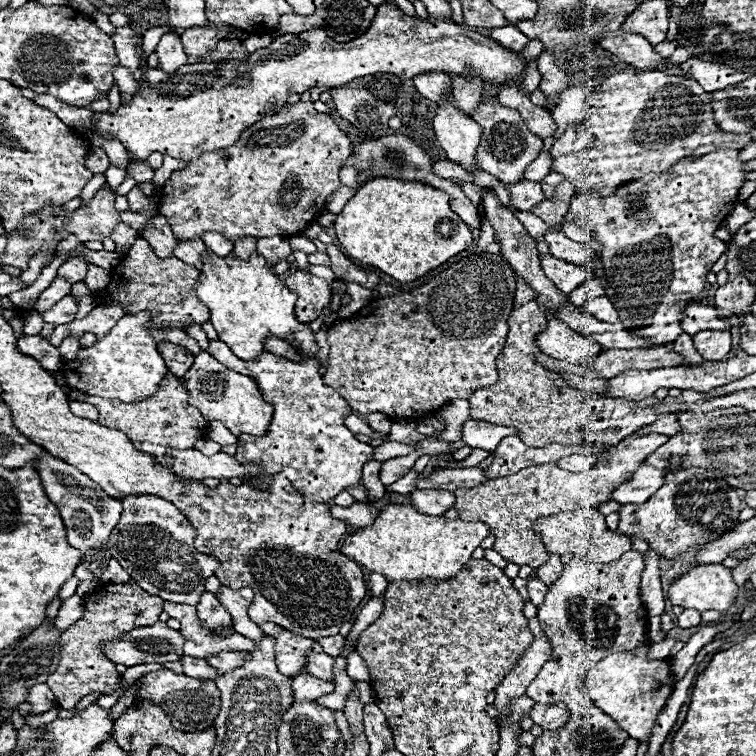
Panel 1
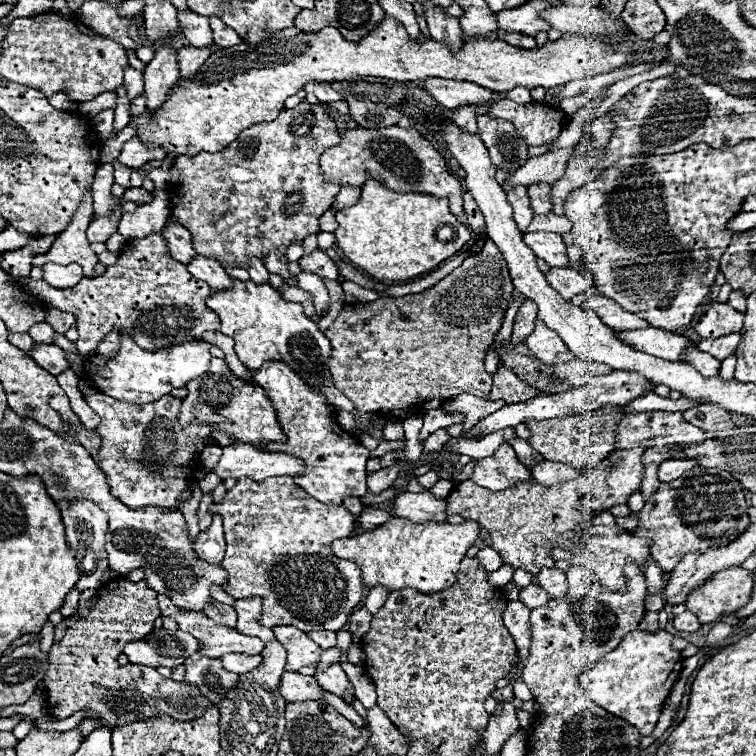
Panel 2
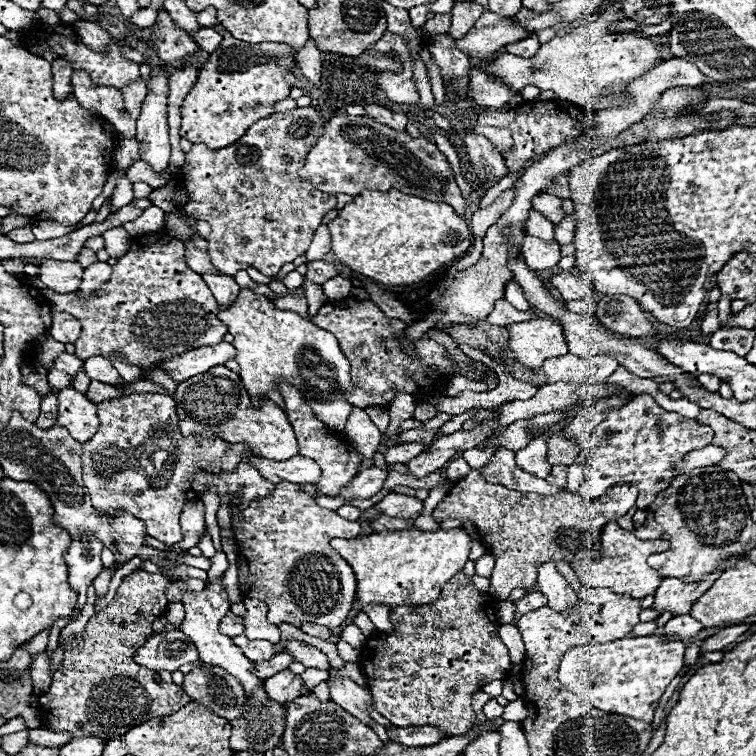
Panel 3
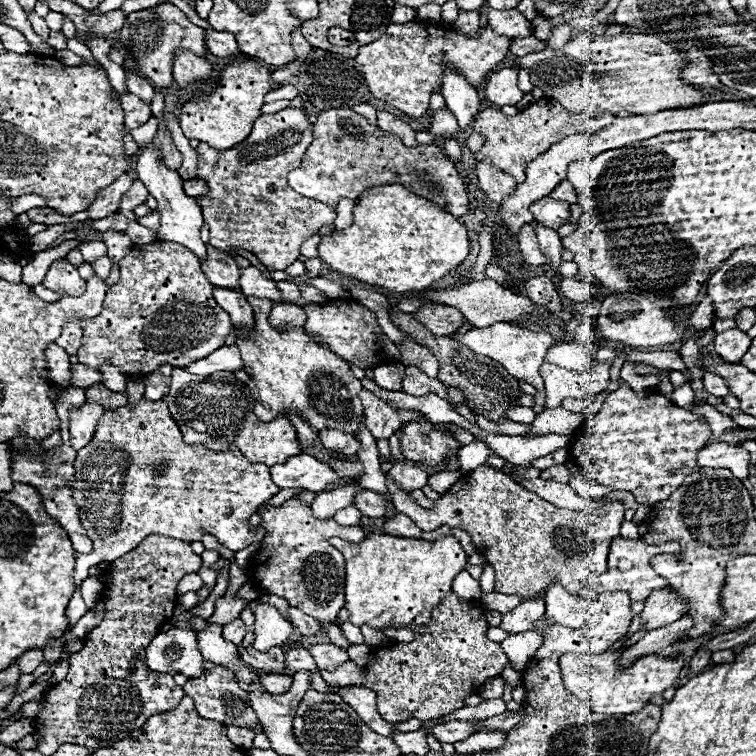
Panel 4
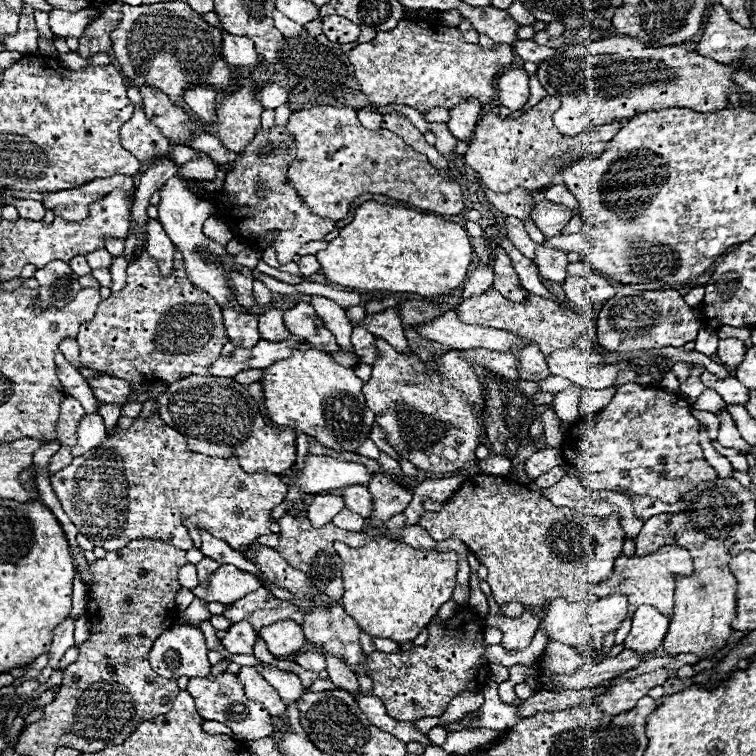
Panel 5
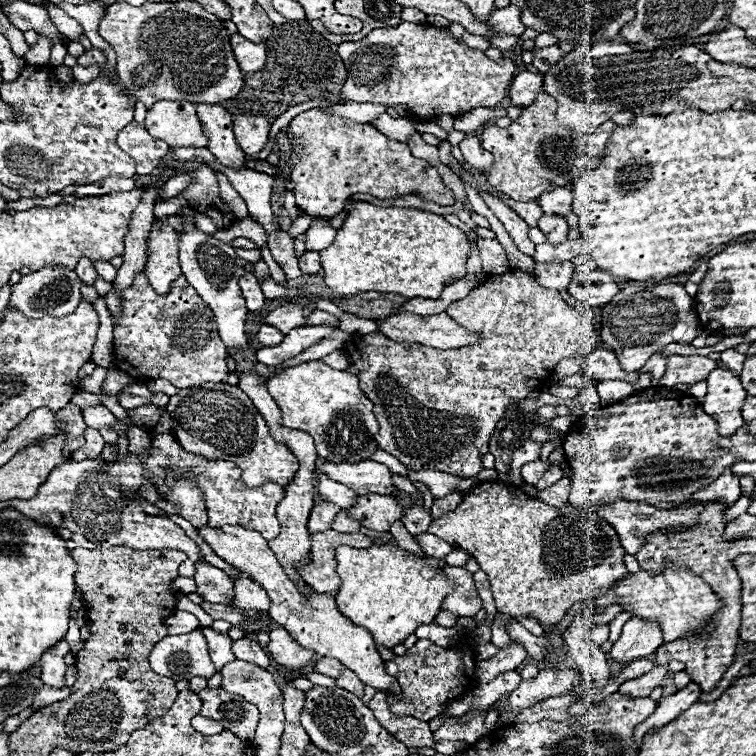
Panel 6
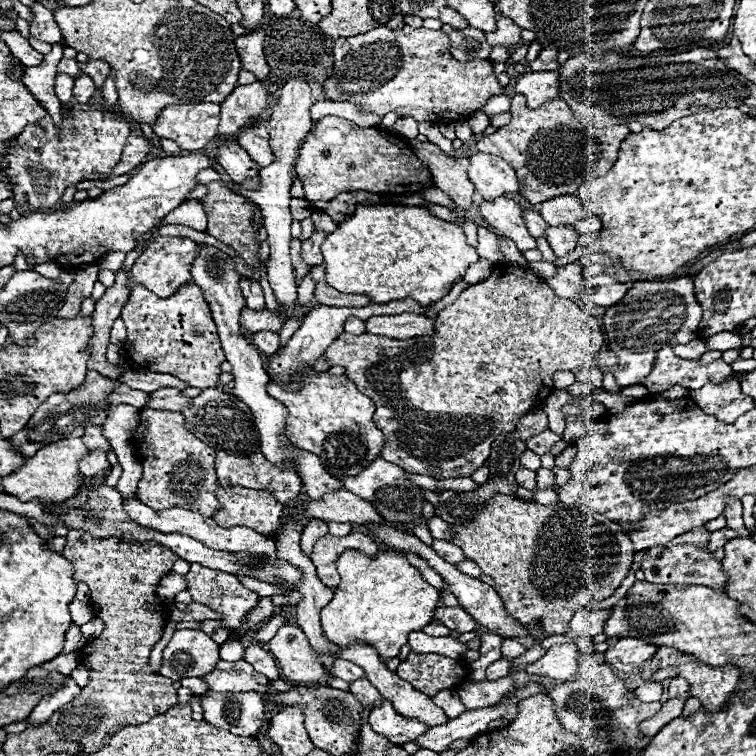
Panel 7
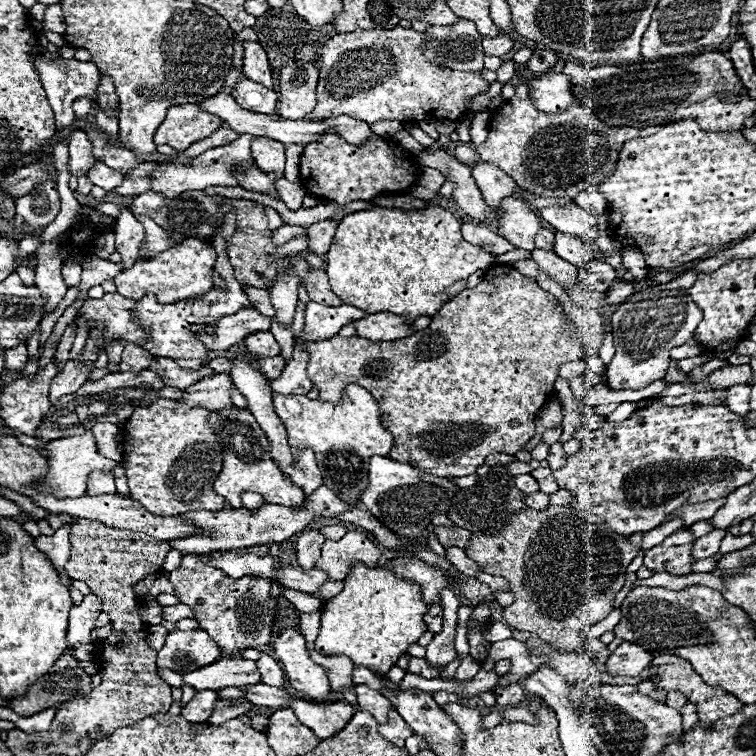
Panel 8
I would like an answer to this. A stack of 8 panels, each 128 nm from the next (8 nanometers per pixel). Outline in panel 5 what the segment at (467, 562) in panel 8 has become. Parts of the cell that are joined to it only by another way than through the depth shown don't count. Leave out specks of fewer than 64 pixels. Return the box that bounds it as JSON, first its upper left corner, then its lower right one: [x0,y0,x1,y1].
[400,524,436,550]

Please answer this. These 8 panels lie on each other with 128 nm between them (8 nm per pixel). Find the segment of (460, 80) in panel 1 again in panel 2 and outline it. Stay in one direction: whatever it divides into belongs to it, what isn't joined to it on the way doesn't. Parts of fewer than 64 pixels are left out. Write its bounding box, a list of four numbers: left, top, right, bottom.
[454,106,478,134]

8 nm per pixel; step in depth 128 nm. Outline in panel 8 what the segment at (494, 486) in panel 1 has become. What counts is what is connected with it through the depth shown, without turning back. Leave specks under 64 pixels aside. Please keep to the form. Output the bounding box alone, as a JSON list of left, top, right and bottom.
[464,506,638,652]

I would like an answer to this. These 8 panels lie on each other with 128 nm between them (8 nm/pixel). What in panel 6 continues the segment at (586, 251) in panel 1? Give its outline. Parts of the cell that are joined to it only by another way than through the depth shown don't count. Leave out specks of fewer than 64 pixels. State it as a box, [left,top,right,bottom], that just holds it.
[480,190,534,256]

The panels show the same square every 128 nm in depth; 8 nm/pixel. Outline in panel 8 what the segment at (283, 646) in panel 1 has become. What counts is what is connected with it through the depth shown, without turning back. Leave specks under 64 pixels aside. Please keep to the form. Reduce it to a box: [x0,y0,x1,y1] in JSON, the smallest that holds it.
[356,684,392,724]

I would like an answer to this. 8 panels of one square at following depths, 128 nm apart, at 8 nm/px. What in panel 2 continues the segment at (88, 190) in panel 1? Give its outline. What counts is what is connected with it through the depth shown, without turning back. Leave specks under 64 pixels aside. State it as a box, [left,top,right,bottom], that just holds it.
[32,194,98,276]

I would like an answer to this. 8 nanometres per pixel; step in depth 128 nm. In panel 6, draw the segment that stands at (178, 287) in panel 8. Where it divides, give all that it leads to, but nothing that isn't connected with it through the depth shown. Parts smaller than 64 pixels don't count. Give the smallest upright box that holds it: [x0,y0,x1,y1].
[146,222,182,294]

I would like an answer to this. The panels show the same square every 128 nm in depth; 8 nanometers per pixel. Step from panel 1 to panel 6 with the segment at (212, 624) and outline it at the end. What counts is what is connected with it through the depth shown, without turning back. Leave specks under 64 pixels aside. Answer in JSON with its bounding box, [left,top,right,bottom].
[232,638,270,668]

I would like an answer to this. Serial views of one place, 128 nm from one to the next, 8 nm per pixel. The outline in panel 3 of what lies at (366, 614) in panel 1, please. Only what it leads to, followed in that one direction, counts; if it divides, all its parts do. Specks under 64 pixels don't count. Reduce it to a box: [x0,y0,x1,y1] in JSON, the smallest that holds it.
[302,612,376,690]

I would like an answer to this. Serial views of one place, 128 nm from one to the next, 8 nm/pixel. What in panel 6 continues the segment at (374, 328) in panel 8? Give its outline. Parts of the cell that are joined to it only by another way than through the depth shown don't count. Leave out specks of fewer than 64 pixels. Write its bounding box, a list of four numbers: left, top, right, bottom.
[378,312,480,348]

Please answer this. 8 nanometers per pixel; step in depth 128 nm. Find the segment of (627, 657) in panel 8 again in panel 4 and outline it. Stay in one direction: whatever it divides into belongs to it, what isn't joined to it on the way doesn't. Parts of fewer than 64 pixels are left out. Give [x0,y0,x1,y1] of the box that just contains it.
[642,586,688,630]

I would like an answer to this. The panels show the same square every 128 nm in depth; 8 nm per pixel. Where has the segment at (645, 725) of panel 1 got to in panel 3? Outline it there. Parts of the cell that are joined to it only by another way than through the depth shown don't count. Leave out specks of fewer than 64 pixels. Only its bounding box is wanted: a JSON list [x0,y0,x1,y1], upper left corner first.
[560,632,684,724]

